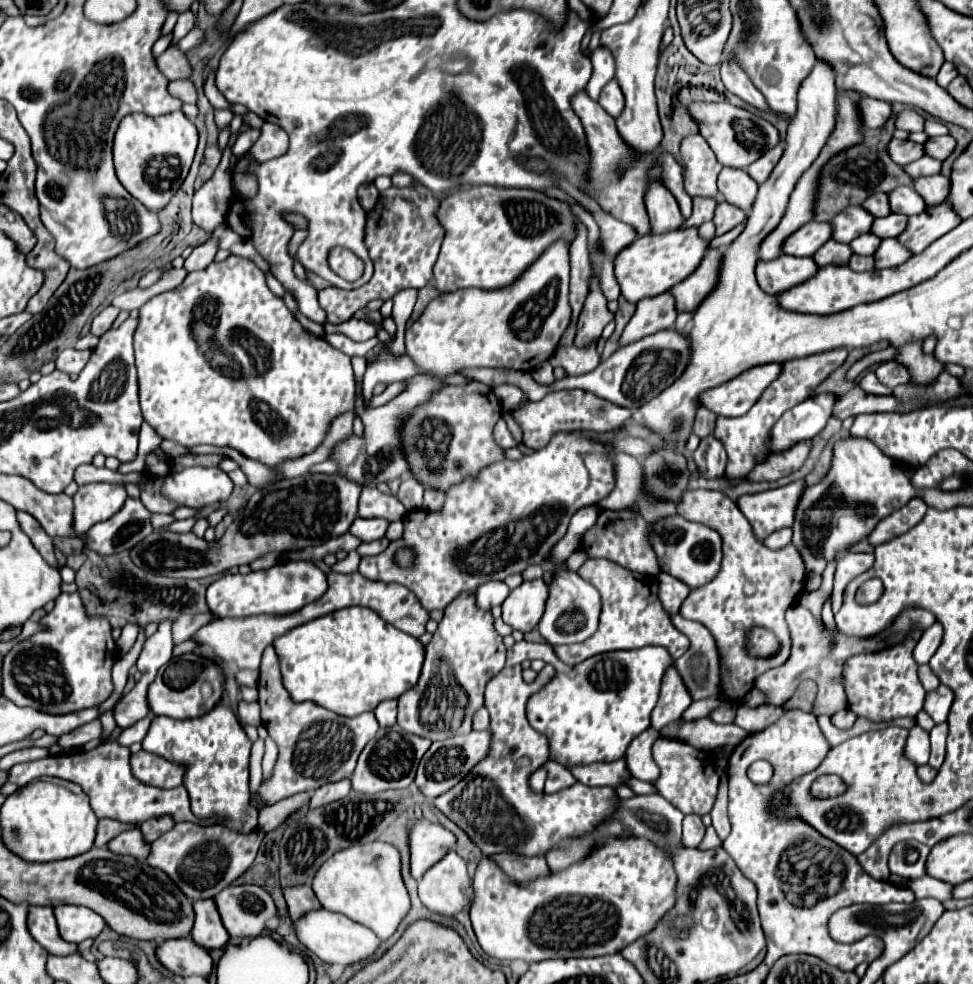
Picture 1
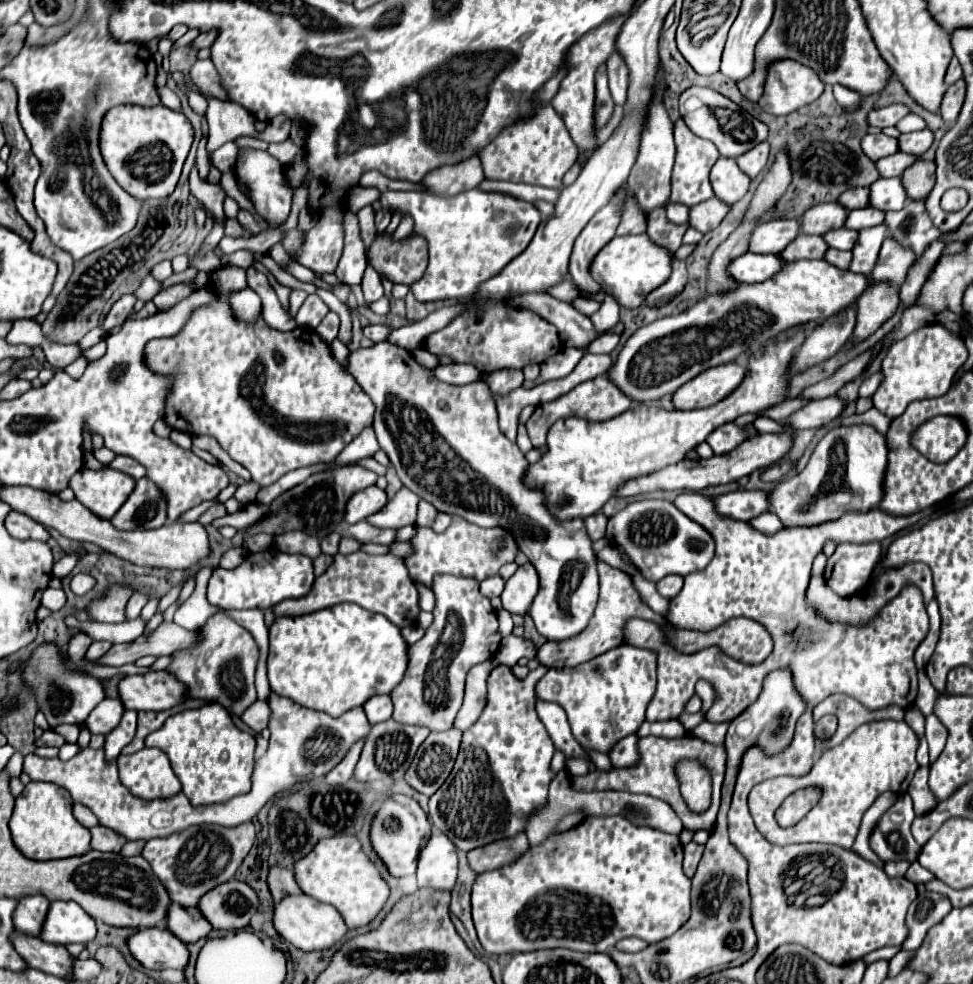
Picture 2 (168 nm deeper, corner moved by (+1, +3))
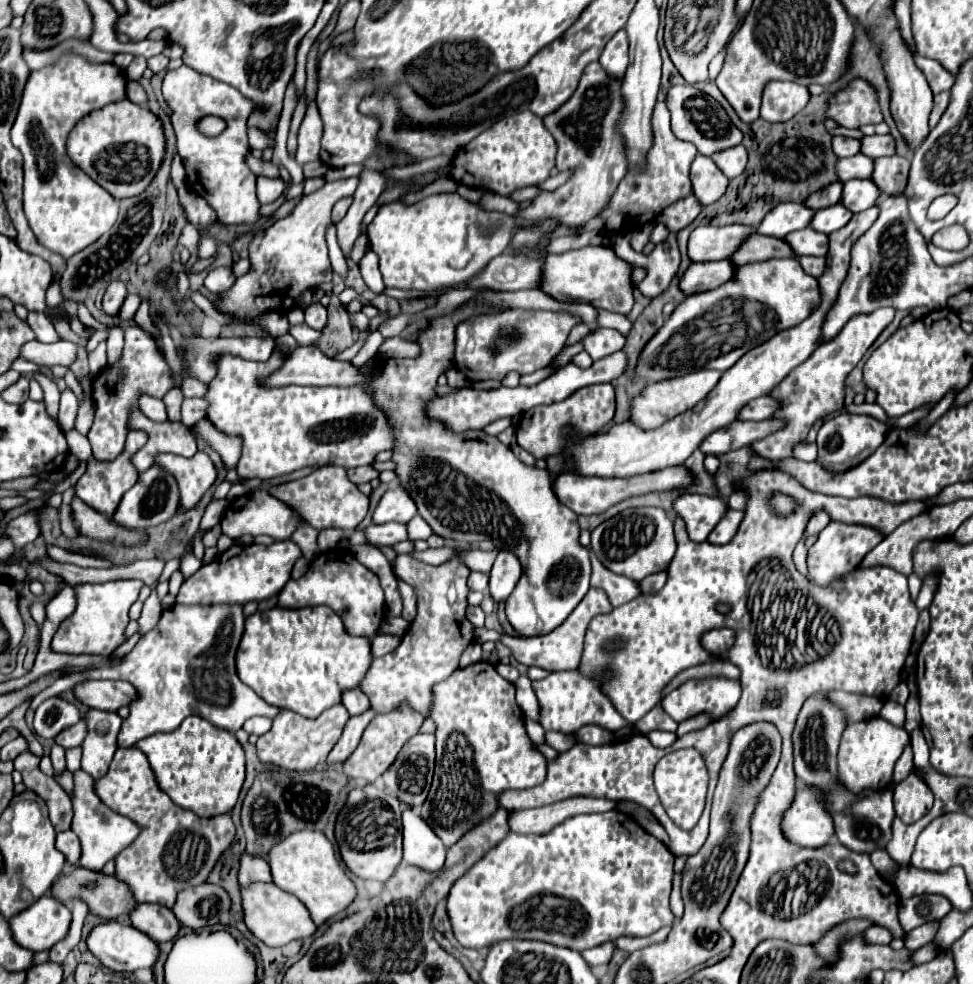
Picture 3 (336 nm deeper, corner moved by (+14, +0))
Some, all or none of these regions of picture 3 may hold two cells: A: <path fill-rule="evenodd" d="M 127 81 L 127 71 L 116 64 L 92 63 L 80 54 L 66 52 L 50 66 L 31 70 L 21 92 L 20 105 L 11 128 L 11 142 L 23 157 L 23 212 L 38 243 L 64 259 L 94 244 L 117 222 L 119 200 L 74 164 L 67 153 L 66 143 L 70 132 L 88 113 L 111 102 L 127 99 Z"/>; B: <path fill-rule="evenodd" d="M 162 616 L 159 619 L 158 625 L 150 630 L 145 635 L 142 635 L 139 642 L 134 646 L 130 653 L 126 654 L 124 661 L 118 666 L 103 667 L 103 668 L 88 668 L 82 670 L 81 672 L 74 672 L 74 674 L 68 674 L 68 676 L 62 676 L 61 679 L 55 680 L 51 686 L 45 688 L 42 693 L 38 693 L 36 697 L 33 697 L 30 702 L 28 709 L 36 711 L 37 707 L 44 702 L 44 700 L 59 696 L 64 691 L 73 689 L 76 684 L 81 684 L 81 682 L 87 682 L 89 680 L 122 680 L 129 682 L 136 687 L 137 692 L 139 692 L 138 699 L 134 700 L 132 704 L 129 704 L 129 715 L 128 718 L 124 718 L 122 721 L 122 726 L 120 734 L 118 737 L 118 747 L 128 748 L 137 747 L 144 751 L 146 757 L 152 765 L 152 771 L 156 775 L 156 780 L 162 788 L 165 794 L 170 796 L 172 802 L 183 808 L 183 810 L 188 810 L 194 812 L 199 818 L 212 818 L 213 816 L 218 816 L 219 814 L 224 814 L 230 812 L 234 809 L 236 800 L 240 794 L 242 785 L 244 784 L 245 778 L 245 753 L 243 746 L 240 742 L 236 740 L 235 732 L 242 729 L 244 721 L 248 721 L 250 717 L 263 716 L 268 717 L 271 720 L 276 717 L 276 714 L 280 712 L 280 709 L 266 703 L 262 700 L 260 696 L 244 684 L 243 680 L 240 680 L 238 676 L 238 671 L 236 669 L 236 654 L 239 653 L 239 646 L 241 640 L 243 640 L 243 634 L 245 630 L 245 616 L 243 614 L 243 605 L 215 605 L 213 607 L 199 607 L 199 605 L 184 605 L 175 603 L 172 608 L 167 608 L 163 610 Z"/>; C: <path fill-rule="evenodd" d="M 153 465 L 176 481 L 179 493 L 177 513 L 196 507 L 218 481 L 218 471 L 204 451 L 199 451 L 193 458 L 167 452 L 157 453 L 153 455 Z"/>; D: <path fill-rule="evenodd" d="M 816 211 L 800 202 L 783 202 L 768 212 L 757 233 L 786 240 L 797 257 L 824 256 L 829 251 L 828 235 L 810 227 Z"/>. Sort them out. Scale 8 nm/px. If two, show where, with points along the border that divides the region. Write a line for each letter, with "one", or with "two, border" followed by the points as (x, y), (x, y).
A: one
B: two, border (233, 733), (201, 715), (193, 714), (170, 731), (156, 731), (142, 737), (135, 746)
C: one
D: two, border (809, 227), (791, 231), (783, 239)

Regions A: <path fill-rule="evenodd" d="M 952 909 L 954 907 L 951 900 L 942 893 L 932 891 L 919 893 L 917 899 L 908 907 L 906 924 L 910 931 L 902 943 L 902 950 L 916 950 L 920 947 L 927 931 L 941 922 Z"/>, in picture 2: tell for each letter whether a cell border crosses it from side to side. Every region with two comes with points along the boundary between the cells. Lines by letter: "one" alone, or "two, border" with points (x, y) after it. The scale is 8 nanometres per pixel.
A: one

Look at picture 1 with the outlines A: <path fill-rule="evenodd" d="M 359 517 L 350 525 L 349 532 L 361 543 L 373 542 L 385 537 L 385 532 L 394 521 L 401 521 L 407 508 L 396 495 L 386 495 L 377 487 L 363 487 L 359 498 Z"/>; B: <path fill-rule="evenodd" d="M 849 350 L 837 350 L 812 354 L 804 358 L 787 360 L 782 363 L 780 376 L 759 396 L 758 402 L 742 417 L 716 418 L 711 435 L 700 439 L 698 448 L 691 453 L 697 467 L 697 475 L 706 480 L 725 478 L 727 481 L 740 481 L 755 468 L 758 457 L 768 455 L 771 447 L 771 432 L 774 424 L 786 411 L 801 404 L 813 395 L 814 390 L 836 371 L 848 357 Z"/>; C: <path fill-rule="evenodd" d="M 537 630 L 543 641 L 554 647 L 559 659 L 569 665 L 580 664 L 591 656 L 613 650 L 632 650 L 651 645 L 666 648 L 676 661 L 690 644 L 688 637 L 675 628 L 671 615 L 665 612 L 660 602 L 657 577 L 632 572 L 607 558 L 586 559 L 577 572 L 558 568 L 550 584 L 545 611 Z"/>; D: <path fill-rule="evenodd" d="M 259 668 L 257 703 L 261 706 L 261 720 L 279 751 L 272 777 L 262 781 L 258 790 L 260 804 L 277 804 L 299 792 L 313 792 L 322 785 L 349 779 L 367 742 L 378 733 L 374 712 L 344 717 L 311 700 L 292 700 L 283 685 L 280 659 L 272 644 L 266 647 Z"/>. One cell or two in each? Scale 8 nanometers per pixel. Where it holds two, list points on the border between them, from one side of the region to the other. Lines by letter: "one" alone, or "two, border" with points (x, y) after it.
A: two, border (359, 517), (381, 517), (390, 523)
B: two, border (711, 434), (721, 444), (726, 454), (723, 471), (724, 477)
C: two, border (577, 572), (600, 596), (598, 625), (593, 633), (582, 641), (554, 647)
D: one

